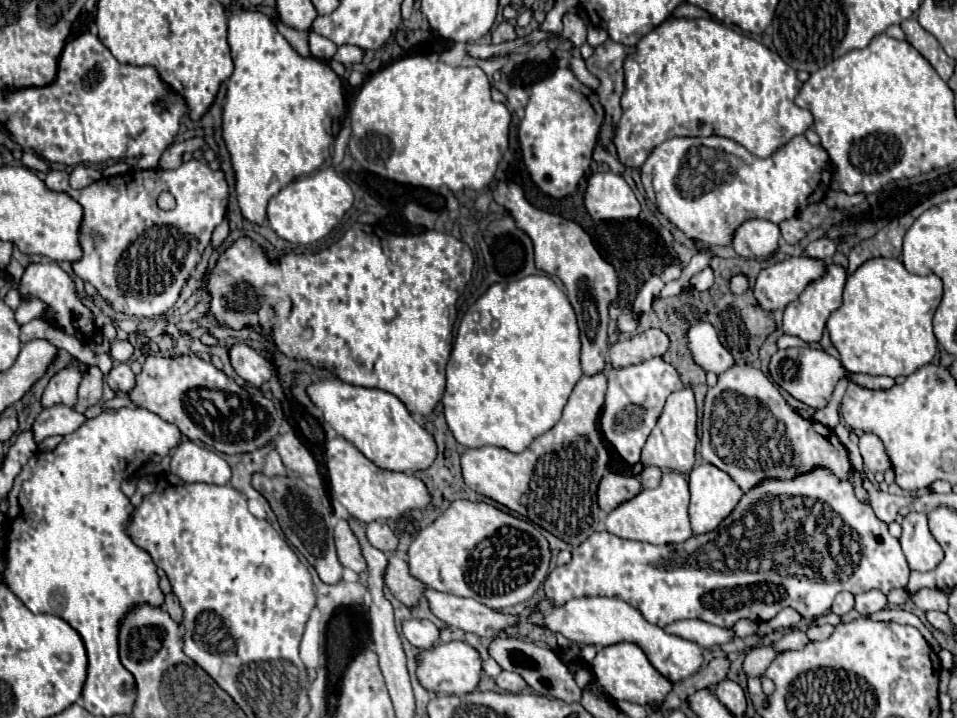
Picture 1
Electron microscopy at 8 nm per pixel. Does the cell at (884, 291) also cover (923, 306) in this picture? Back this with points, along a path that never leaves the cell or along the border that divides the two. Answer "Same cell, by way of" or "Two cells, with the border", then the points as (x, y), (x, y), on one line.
Same cell, by way of (908, 303)

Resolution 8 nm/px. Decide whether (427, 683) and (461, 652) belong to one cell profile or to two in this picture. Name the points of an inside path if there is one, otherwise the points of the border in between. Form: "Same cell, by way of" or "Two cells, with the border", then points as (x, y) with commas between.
Same cell, by way of (448, 669)

